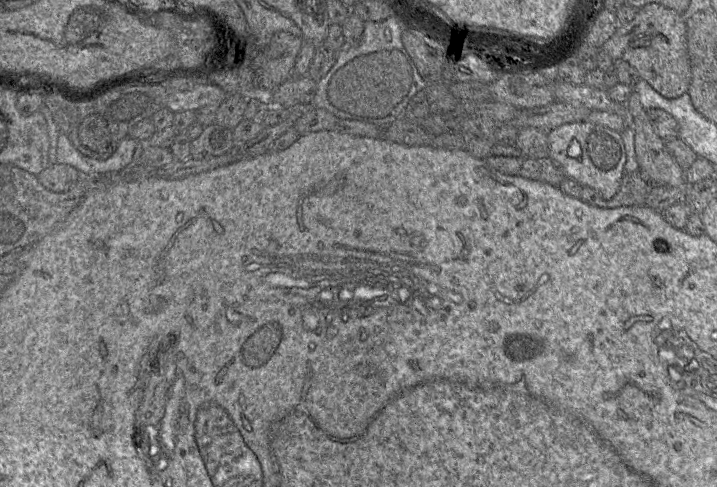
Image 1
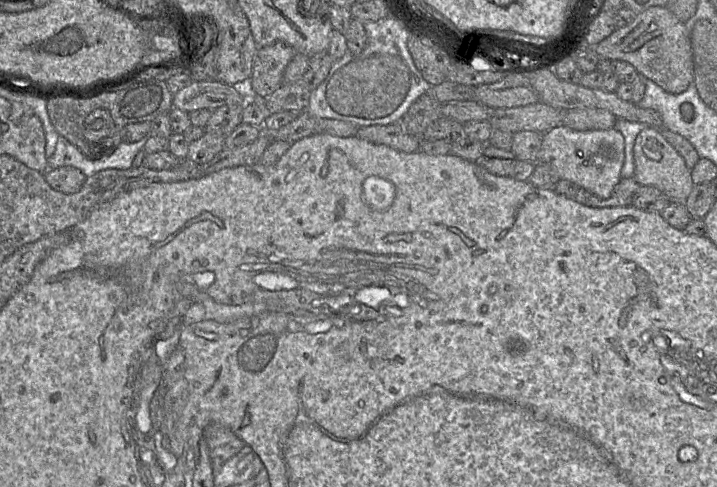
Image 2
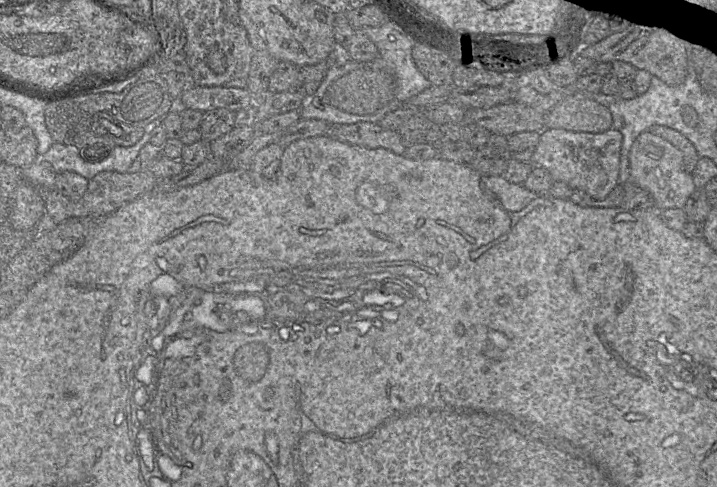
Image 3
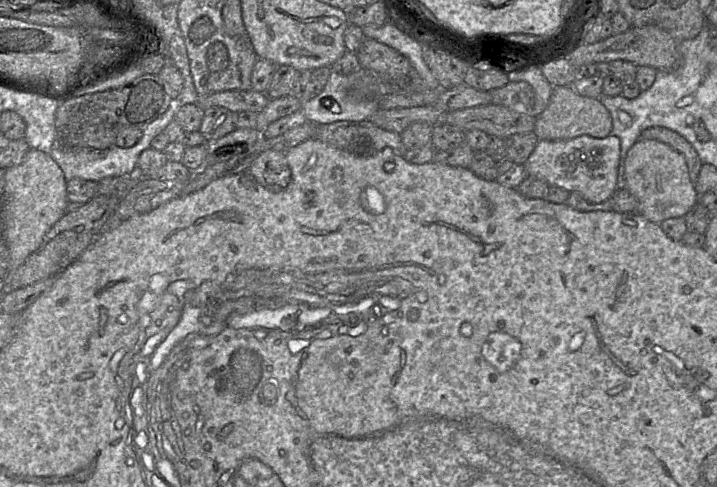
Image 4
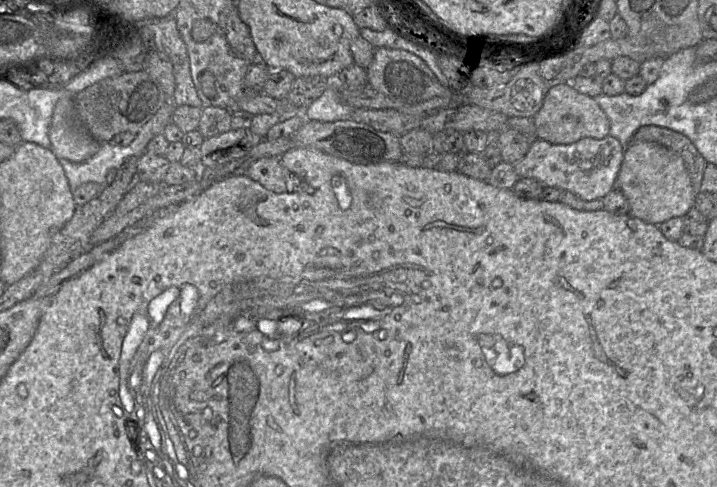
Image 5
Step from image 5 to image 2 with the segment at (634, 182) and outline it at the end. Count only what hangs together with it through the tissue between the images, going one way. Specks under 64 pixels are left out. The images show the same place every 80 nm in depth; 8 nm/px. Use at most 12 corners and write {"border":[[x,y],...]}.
{"border":[[656,127],[633,147],[634,179],[684,204],[694,183]]}

